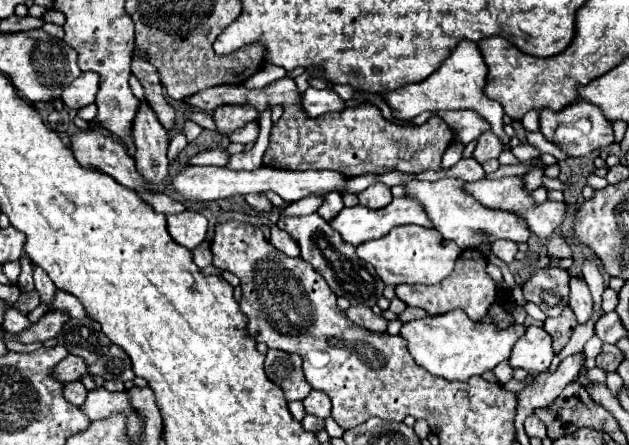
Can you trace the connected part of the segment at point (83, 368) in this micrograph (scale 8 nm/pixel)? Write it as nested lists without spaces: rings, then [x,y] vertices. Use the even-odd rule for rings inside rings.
[[[68,354],[68,356],[56,366],[54,374],[56,374],[56,378],[58,378],[60,382],[66,384],[66,382],[74,382],[74,380],[80,380],[82,376],[86,376],[86,374],[88,374],[88,366],[86,366],[86,362],[84,362],[80,356]]]

